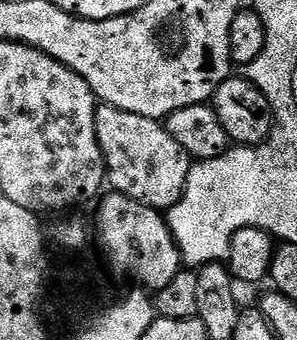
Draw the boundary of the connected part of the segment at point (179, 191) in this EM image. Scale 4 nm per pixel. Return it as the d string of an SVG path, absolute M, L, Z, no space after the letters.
M100 105L96 108L96 139L104 154L106 179L112 191L120 191L161 213L167 212L184 196L193 160L184 152L182 145L170 137L163 122Z

